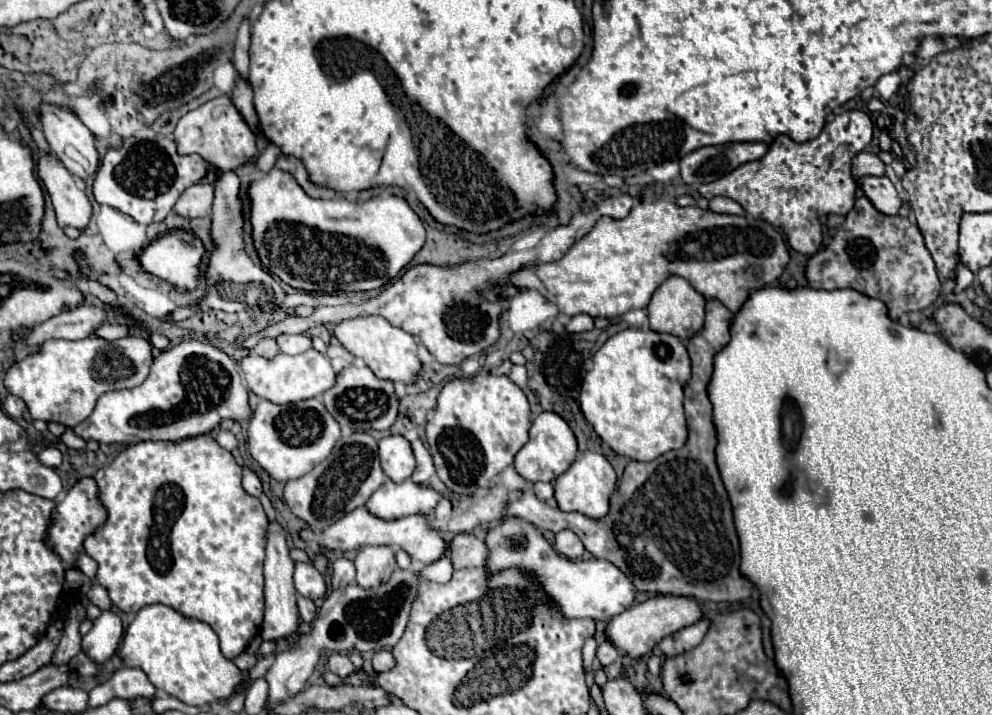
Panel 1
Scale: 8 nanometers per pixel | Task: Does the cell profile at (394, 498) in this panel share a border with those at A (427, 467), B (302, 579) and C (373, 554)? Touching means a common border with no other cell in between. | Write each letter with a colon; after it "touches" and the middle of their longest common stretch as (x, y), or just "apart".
A: touches (419, 484)
B: apart
C: apart

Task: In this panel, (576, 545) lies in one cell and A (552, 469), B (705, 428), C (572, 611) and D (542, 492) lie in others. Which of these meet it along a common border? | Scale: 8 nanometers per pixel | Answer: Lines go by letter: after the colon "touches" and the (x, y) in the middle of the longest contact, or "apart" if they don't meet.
A: apart
B: touches (573, 533)
C: touches (564, 555)
D: apart

